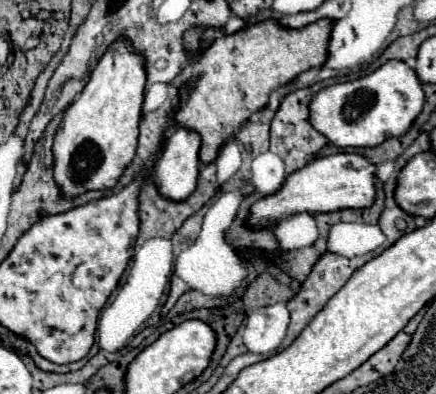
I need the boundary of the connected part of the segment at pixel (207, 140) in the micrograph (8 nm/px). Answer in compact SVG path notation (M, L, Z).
M265 19L265 21L259 21L255 25L249 25L241 31L237 31L233 35L217 37L211 43L211 47L199 55L199 61L193 65L193 73L195 73L197 79L193 81L193 87L189 89L187 99L183 101L181 109L175 113L175 123L201 133L203 143L201 143L199 159L201 159L203 165L213 163L219 149L221 149L221 145L223 145L223 141L227 137L231 137L245 121L249 121L249 117L253 113L257 113L259 109L263 109L267 105L269 93L273 89L281 87L283 83L289 83L299 73L303 73L311 67L321 67L327 61L331 31L333 31L333 21L331 19L319 19L311 25L301 27L301 29L285 27L275 19Z

